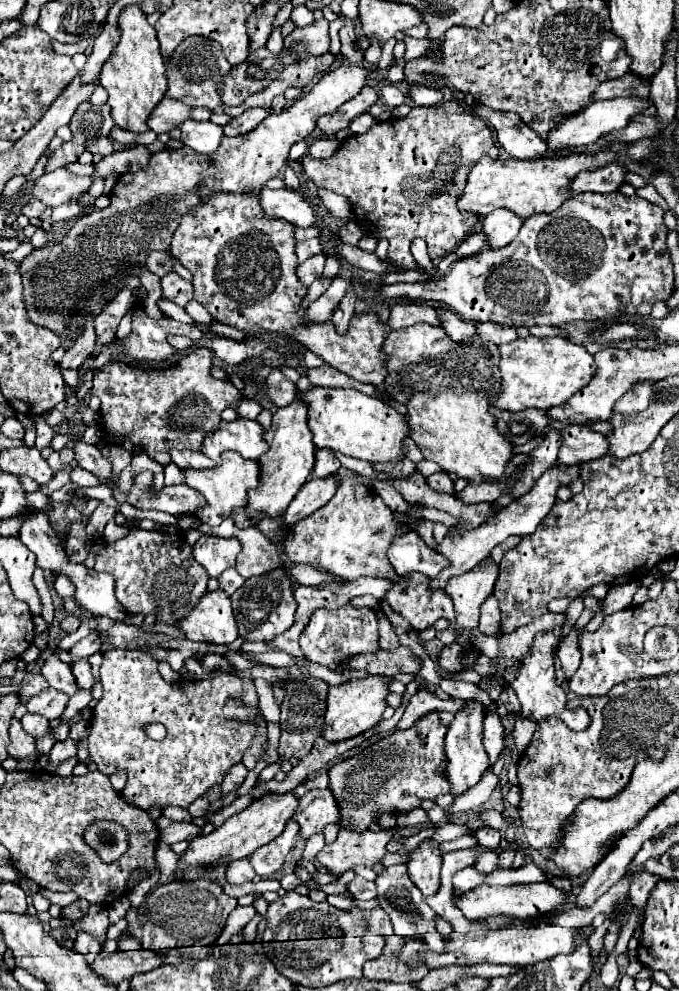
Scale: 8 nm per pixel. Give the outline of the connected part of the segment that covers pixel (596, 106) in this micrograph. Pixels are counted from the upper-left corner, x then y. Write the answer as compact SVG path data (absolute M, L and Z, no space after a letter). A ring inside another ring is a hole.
M613 98L613 100L603 100L603 102L593 102L585 108L583 114L573 116L569 120L565 120L563 124L559 124L557 128L553 128L547 134L547 146L553 152L559 152L563 148L579 148L579 146L587 146L591 142L597 142L601 136L605 136L611 130L619 130L623 126L627 126L627 122L631 120L631 116L641 114L645 108L653 106L651 100L641 100L641 98Z

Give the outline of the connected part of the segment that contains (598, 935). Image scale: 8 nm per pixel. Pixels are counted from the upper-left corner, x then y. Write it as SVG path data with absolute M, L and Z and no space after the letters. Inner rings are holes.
M609 918L605 920L605 924L603 924L603 926L595 928L595 932L593 932L593 934L591 934L591 938L589 938L589 946L591 946L593 960L599 956L601 948L603 948L603 936L605 936L605 932L607 932L607 926L609 926Z

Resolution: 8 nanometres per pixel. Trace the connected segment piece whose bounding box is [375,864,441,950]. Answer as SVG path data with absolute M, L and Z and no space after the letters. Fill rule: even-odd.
M395 864L395 866L387 866L377 878L375 878L375 886L377 886L377 900L381 904L381 908L391 916L393 922L393 930L397 936L409 936L409 934L419 934L419 930L425 930L425 942L435 948L441 950L441 936L435 930L435 912L425 904L423 894L417 890L417 886L413 886L405 864Z

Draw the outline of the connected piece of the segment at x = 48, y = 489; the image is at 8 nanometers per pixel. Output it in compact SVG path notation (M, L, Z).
M62 470L57 472L48 484L40 486L40 491L50 497L55 490L63 487L68 482L70 482L70 473Z

